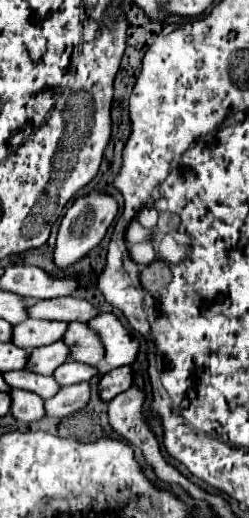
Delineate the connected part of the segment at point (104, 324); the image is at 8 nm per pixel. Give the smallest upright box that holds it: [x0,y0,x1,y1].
[87,313,139,367]

